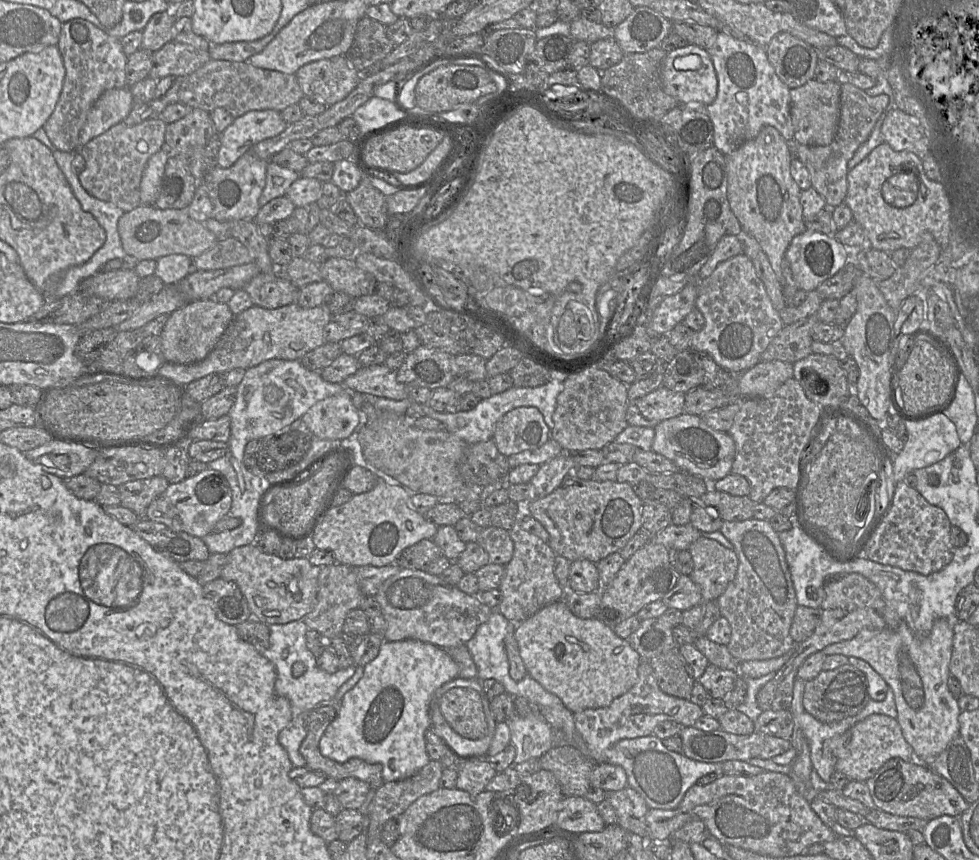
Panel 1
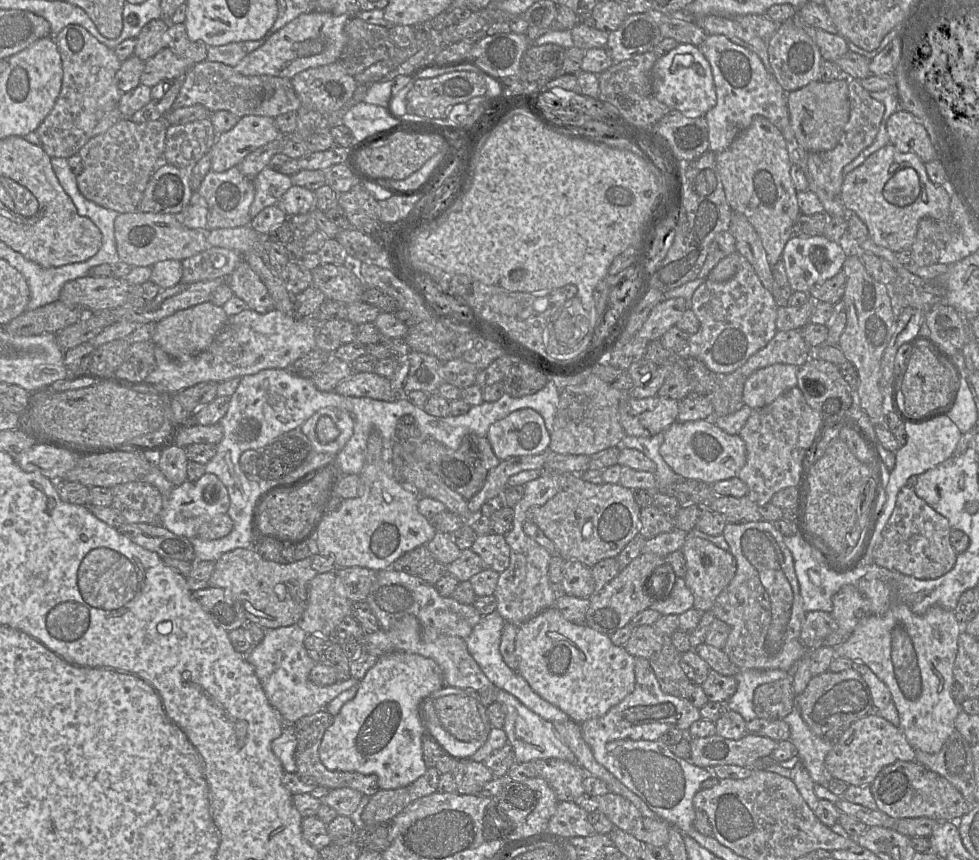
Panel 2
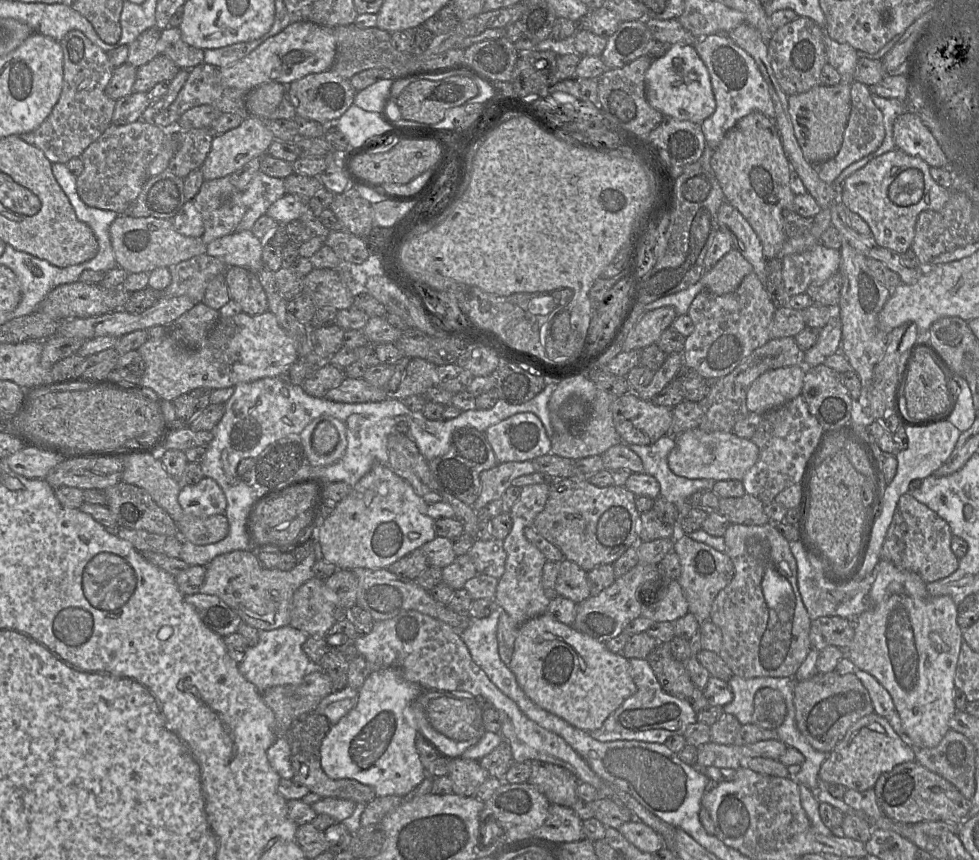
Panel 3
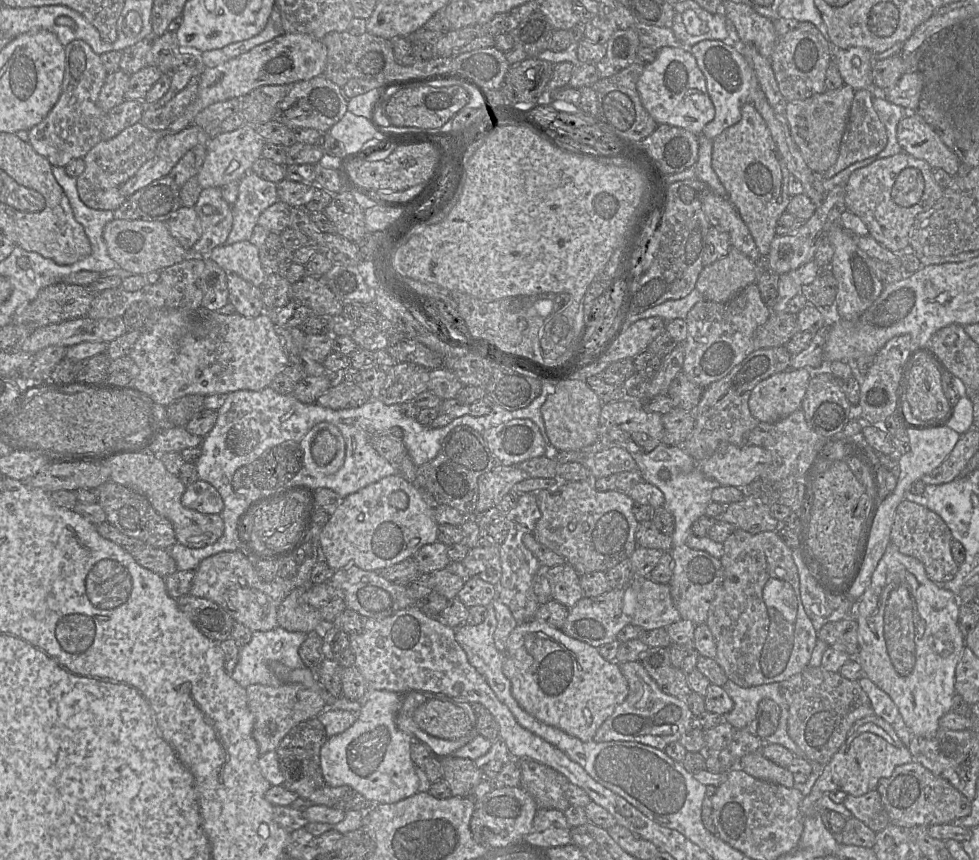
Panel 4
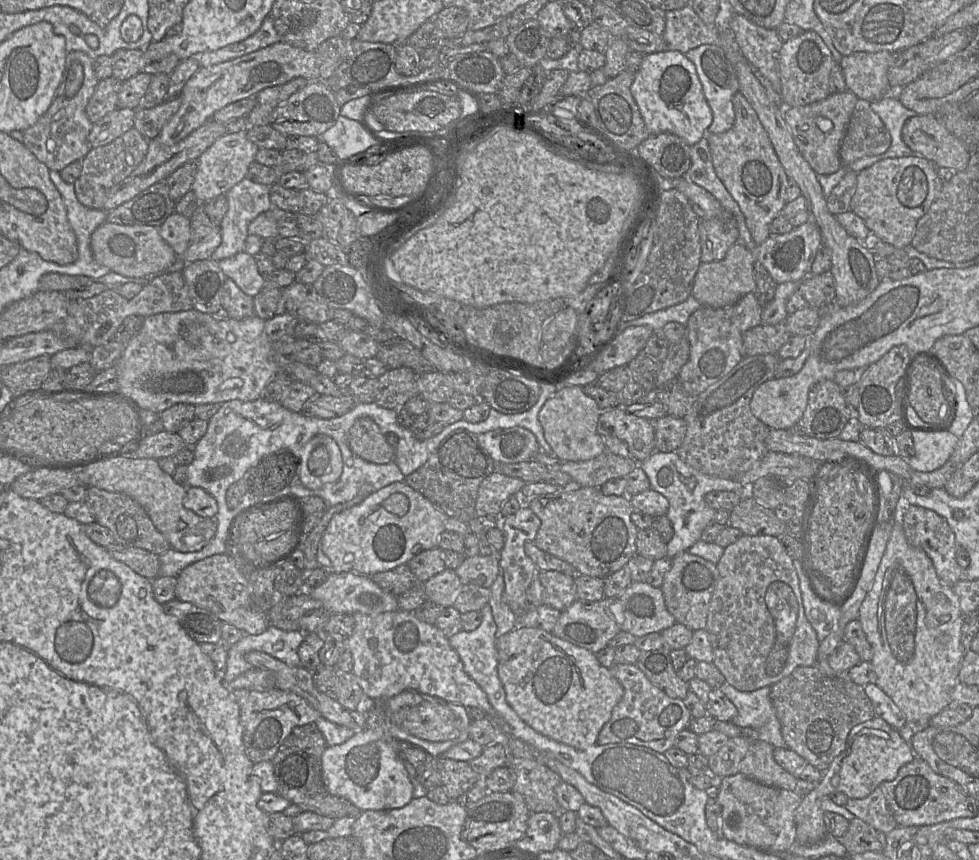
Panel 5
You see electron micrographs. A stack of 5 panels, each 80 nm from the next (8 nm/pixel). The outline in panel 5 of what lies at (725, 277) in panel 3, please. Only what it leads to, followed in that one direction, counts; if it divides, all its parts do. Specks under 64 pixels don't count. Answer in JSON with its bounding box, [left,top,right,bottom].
[691,242,755,308]

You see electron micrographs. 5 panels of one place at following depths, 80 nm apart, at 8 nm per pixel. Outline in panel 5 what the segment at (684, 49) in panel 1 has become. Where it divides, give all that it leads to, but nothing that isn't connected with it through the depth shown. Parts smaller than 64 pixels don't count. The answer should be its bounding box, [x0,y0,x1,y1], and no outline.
[630,50,712,146]

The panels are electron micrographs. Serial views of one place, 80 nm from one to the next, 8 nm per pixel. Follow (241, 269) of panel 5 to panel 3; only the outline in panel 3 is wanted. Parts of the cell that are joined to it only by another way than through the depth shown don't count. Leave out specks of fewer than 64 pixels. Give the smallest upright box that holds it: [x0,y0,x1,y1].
[206,232,264,273]

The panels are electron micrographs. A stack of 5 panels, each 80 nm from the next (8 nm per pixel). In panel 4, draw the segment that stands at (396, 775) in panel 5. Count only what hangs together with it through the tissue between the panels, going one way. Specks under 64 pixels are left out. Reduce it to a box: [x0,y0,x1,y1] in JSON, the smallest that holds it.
[321,690,419,805]

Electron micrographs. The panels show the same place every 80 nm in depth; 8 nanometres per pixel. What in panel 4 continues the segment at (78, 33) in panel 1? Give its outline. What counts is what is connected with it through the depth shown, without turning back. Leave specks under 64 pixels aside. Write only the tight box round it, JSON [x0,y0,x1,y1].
[28,40,108,167]

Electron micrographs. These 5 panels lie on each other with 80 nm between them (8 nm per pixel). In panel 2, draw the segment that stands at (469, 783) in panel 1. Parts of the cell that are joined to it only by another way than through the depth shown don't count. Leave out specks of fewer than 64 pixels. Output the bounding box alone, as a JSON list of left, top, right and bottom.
[452,759,494,795]

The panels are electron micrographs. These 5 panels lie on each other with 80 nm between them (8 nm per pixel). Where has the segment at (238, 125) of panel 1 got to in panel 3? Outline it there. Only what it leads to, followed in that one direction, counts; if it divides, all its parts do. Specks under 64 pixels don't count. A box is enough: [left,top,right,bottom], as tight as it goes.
[201,116,274,180]

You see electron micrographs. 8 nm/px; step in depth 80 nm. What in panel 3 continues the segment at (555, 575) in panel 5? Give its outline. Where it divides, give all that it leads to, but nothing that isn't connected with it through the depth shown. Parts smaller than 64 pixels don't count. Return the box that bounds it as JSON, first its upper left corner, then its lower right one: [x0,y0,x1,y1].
[555,559,591,604]

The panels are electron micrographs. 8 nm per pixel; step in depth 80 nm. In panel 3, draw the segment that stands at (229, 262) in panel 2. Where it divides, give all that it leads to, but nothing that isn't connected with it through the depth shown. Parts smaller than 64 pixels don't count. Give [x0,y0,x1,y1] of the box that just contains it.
[159,253,228,304]

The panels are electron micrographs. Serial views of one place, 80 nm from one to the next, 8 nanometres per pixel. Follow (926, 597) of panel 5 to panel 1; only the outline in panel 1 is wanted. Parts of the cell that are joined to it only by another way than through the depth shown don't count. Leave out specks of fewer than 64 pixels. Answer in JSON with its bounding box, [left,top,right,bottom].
[822,619,961,763]

